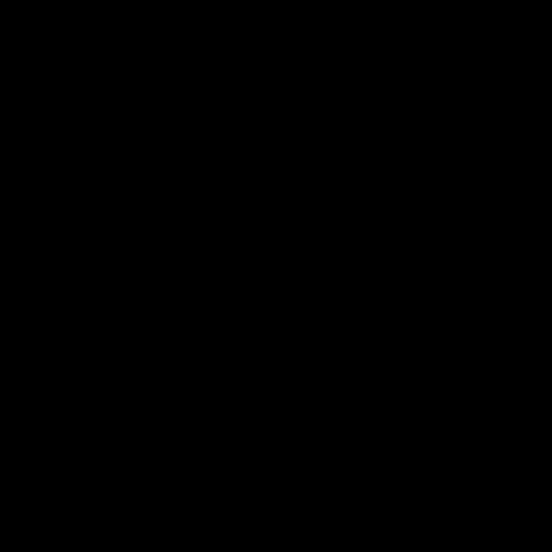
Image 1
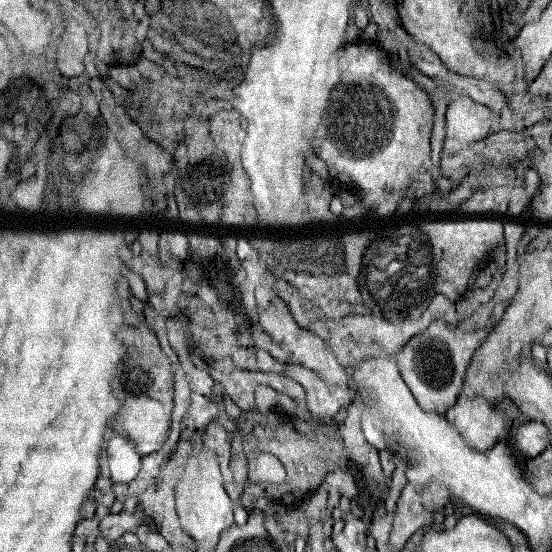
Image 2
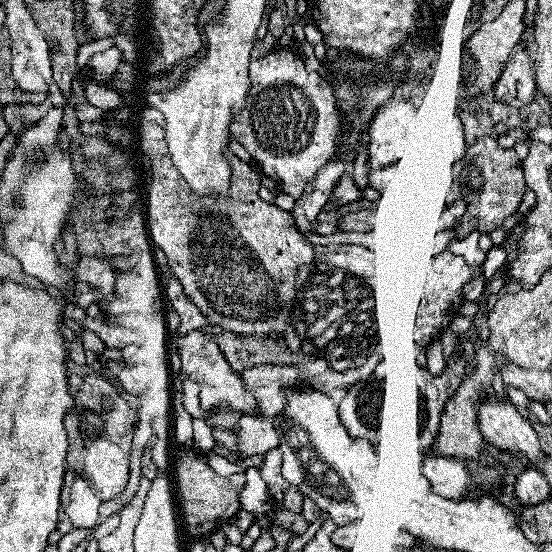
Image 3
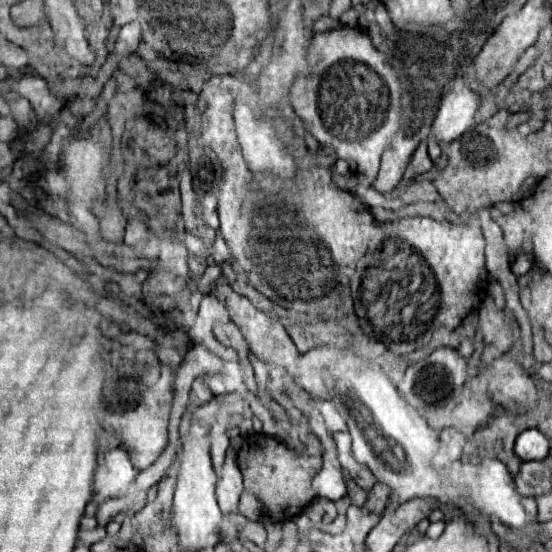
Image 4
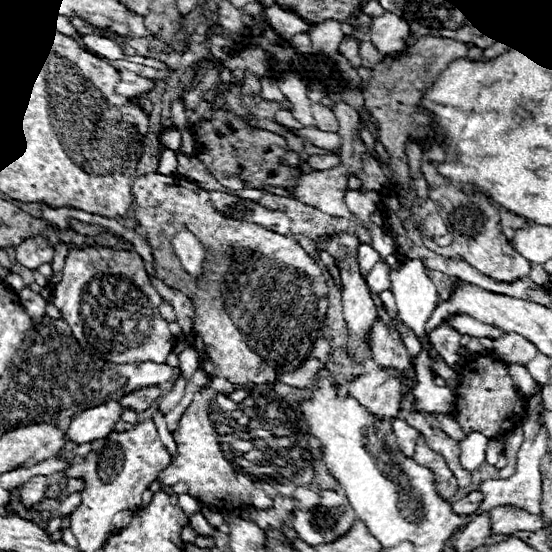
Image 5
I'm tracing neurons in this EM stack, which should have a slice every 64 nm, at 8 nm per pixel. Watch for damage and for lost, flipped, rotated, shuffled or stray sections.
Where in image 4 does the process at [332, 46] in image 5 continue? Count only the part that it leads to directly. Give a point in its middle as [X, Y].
[2, 194]

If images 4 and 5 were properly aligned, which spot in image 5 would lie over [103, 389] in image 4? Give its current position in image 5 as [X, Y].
[468, 202]

